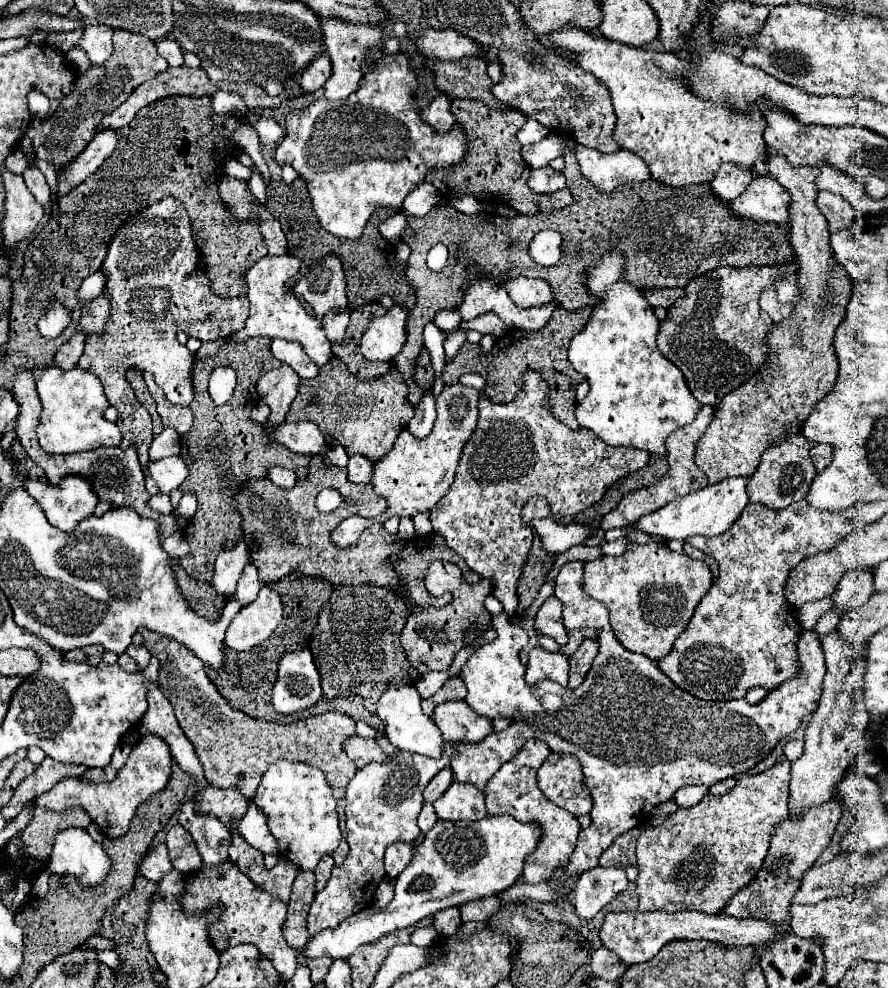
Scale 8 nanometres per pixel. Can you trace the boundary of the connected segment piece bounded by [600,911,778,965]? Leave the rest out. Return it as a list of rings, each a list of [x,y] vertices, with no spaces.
[[[678,911],[678,913],[608,913],[600,927],[602,945],[608,947],[614,955],[620,957],[624,965],[650,961],[662,945],[672,939],[706,939],[722,945],[760,945],[762,941],[770,941],[778,929],[774,925],[766,925],[766,921],[754,921],[754,917],[738,919],[724,913],[704,915],[700,911]]]

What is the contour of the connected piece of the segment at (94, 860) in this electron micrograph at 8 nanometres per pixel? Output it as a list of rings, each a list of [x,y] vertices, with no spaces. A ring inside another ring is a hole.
[[[70,827],[70,829],[64,829],[56,835],[56,843],[54,843],[54,849],[52,849],[52,855],[50,855],[50,865],[48,869],[44,869],[40,873],[40,877],[34,881],[31,892],[34,899],[42,899],[43,891],[45,891],[45,878],[49,878],[51,874],[66,874],[74,875],[80,885],[90,891],[98,885],[102,885],[102,881],[108,877],[112,869],[112,861],[110,857],[106,857],[106,851],[102,849],[100,843],[96,843],[84,829],[76,829],[76,827]]]

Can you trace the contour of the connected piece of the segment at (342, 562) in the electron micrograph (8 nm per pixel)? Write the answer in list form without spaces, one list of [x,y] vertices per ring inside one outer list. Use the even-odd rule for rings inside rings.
[[[312,457],[306,479],[298,479],[292,489],[282,489],[272,481],[266,481],[266,477],[246,481],[246,485],[242,485],[242,489],[234,495],[234,507],[242,517],[242,539],[252,551],[252,563],[256,565],[264,585],[294,571],[322,577],[334,585],[384,585],[384,541],[358,539],[356,545],[342,551],[330,541],[330,533],[342,519],[354,513],[364,517],[370,517],[370,513],[384,513],[386,501],[374,493],[372,485],[350,483],[346,469],[332,465],[328,457]],[[326,487],[336,487],[344,497],[352,499],[354,505],[338,507],[332,513],[320,513],[314,501]]]

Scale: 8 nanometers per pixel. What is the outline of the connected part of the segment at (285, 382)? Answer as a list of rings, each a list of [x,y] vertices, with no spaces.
[[[280,365],[278,369],[272,369],[260,377],[256,385],[258,393],[262,395],[264,403],[268,403],[268,407],[272,409],[268,421],[264,423],[266,431],[268,427],[282,423],[286,419],[288,407],[298,393],[298,385],[300,377],[298,373],[294,373],[294,369],[290,369],[290,365]]]

